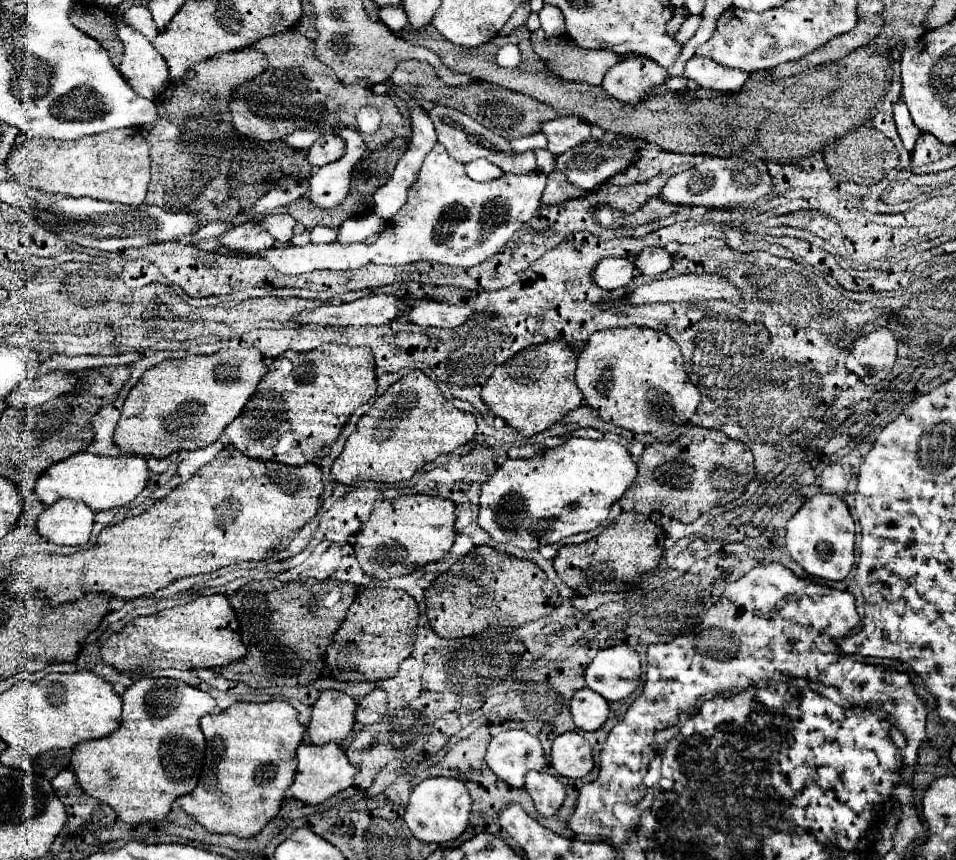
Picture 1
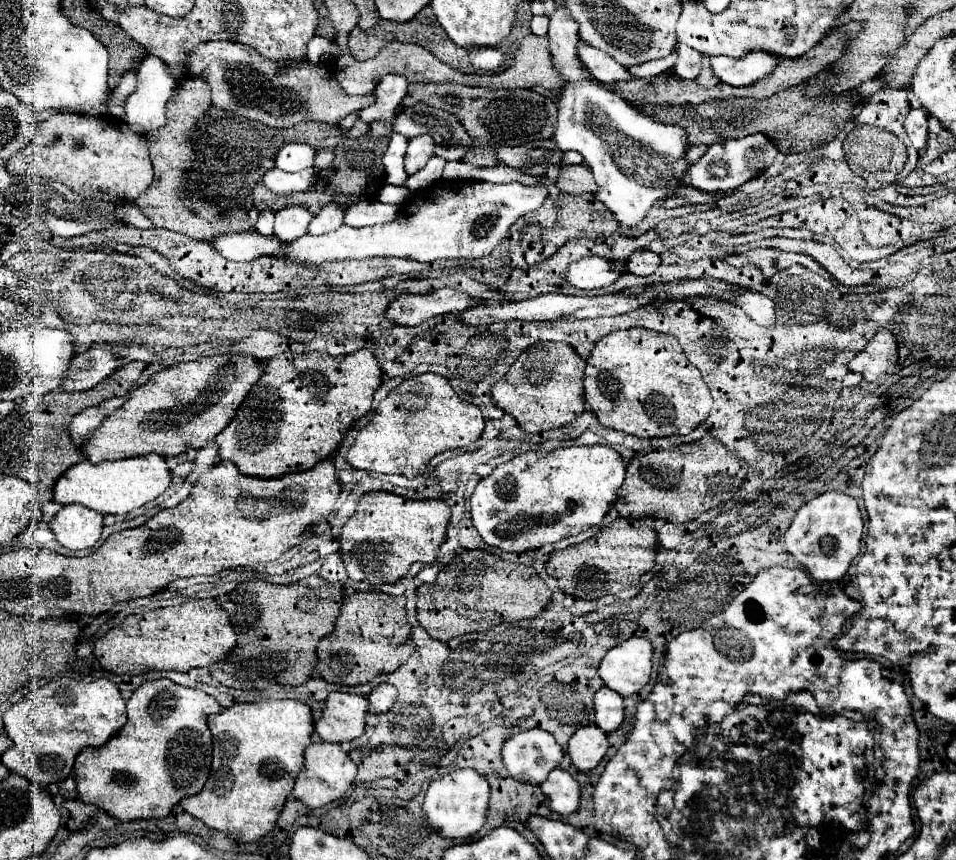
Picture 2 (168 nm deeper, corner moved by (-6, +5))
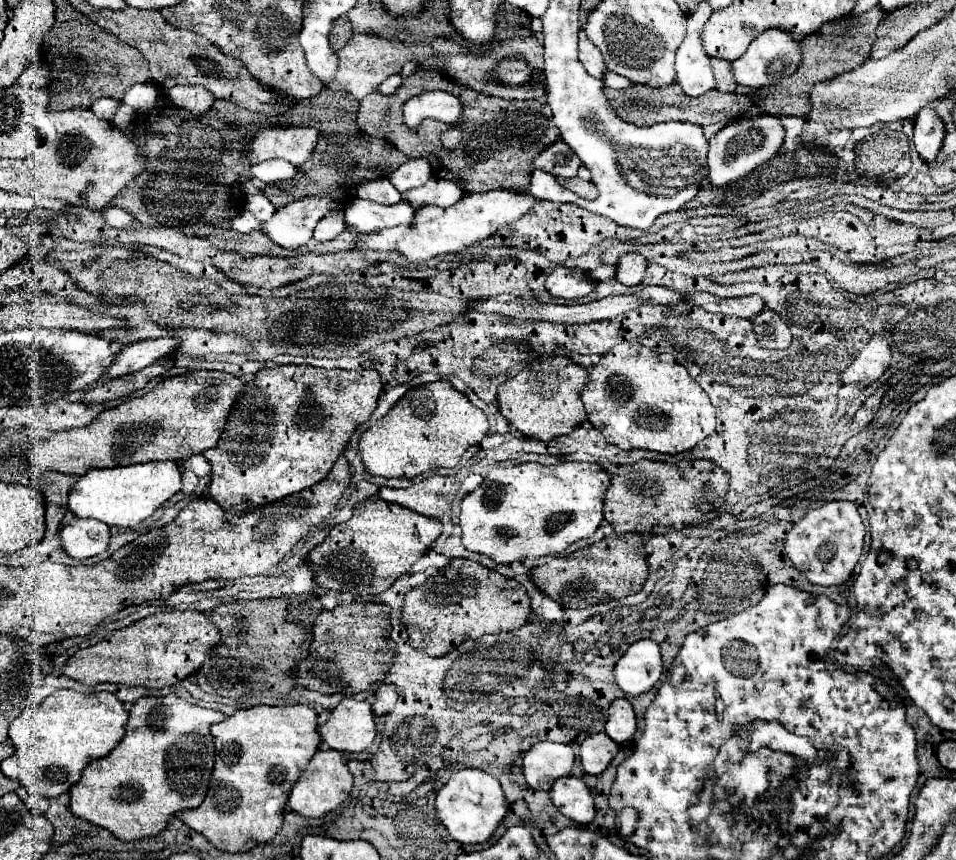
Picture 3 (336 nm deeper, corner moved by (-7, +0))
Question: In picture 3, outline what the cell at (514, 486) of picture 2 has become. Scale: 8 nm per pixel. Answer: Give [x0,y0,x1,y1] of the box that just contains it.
[460,461,610,565]

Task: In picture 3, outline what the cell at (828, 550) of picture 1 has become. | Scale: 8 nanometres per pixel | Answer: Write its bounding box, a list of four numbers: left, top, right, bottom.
[786,501,864,585]

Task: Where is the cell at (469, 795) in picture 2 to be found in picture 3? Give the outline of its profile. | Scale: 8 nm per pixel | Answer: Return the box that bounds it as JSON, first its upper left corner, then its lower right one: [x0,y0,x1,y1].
[436,769,508,843]

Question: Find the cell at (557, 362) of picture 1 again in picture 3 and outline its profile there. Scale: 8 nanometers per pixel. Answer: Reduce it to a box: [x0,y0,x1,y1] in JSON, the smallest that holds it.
[498,357,588,441]

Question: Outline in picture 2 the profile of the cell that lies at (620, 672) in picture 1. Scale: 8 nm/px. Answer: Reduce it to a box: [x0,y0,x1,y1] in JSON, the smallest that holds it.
[599,636,651,696]

